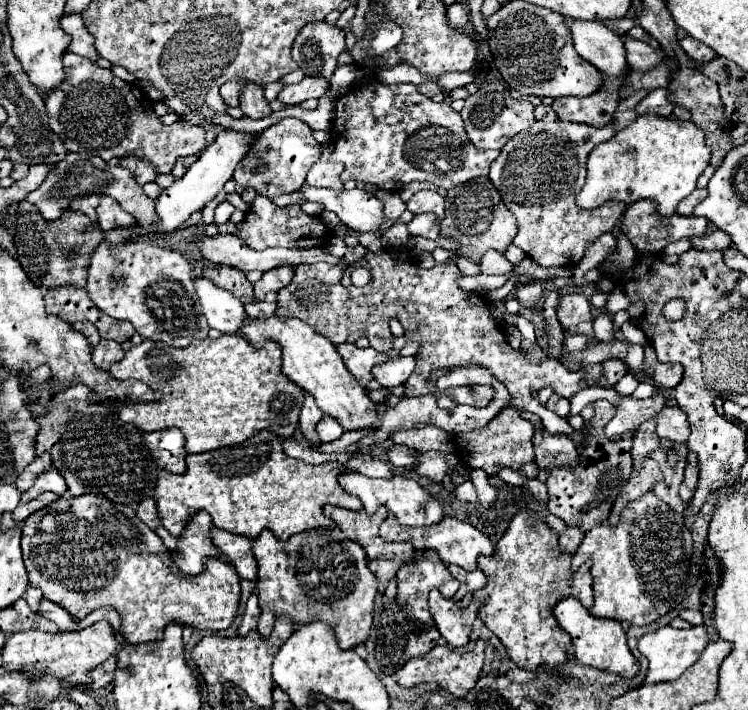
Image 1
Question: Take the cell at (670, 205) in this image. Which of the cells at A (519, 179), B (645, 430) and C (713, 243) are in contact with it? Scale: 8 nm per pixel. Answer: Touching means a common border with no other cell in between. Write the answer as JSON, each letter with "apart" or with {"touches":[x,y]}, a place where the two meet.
{"A":{"touches":[585,180]},"B":"apart","C":"apart"}

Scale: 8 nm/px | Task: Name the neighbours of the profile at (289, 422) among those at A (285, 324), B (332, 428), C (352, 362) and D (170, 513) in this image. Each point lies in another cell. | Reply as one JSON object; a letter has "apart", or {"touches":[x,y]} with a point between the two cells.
{"A":{"touches":[281,357]},"B":"apart","C":"apart","D":{"touches":[238,443]}}

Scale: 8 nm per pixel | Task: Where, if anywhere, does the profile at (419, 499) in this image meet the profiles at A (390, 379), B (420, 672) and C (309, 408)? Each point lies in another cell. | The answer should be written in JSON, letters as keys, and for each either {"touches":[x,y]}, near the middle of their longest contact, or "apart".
{"A":"apart","B":"apart","C":"apart"}

